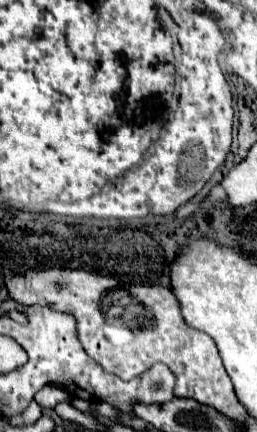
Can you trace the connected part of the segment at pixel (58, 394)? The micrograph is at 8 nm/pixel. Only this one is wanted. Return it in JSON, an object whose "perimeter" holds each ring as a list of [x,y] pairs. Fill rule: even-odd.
{"perimeter":[[[43,386],[37,394],[35,400],[43,406],[43,408],[55,408],[59,402],[69,400],[71,396],[67,394],[67,390],[63,386]]]}

